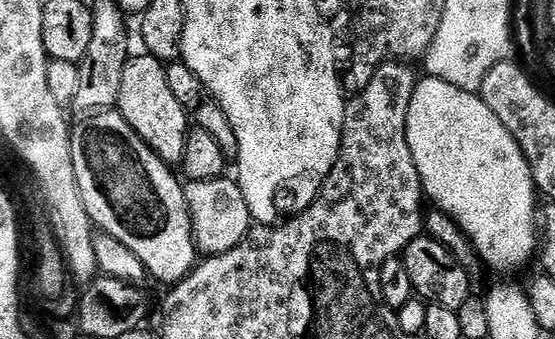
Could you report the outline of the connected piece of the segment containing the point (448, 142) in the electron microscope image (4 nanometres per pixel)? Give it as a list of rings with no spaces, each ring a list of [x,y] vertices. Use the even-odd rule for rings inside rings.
[[[437,76],[421,79],[410,98],[406,138],[420,175],[423,195],[427,199],[429,196],[436,203],[433,205],[461,228],[481,261],[528,260],[531,256],[533,259],[538,248],[538,228],[532,225],[538,220],[538,189],[518,142],[510,130],[498,122],[498,114],[486,106],[480,95],[458,90],[458,86],[450,86],[450,82],[439,80]]]

